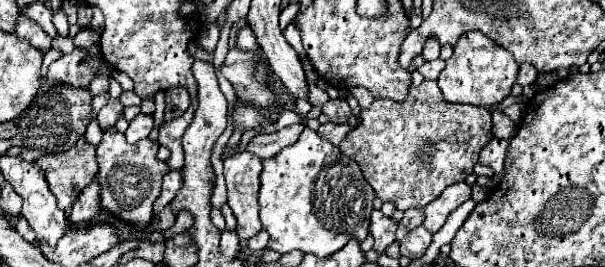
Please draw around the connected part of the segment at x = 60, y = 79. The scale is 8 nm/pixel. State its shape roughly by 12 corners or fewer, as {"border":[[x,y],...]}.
{"border":[[75,48],[49,66],[39,94],[55,84],[89,88],[99,62]]}

